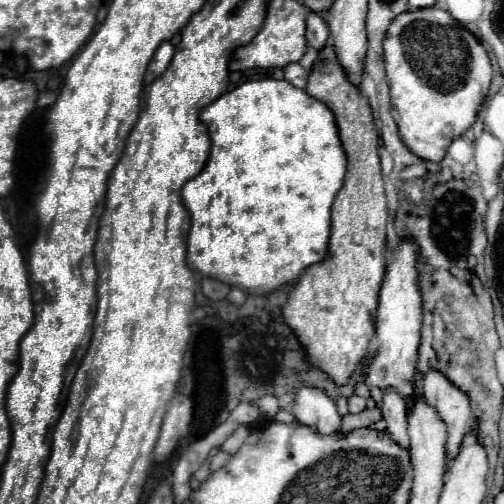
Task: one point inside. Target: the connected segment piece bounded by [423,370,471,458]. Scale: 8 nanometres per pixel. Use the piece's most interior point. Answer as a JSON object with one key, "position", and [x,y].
{"position":[452,403]}

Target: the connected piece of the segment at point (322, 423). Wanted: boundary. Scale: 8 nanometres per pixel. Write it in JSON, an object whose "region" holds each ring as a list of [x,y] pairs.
{"region":[[[301,386],[297,390],[293,406],[287,410],[301,424],[307,424],[321,434],[331,434],[341,428],[341,416],[335,408],[335,402],[321,388]]]}

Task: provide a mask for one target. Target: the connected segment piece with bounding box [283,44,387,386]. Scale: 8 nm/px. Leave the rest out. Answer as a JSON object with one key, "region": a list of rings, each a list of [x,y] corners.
{"region":[[[331,44],[319,50],[319,58],[309,72],[305,90],[333,110],[349,162],[343,188],[331,208],[329,252],[319,264],[307,266],[299,282],[291,288],[283,308],[283,318],[305,346],[307,360],[343,386],[359,360],[367,354],[369,338],[375,332],[373,314],[377,310],[379,290],[385,276],[385,182],[379,166],[379,136],[375,132],[371,106],[361,90],[347,78]]]}

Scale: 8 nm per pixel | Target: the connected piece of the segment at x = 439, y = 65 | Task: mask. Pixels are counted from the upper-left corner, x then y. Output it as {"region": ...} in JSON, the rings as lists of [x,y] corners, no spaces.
{"region":[[[439,8],[409,10],[405,14],[399,14],[387,30],[383,48],[385,48],[385,68],[391,88],[391,106],[393,106],[391,114],[399,128],[399,136],[403,144],[421,160],[441,162],[443,156],[447,154],[449,144],[475,122],[479,106],[487,96],[493,78],[493,66],[485,48],[469,30],[465,30],[463,26],[459,28],[459,22],[453,20],[449,12]]]}

